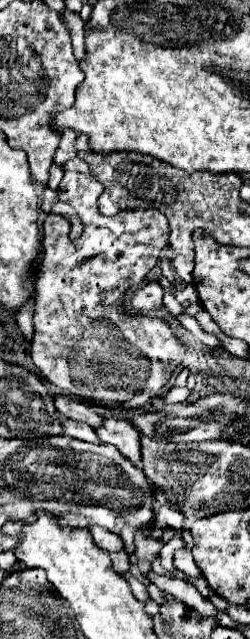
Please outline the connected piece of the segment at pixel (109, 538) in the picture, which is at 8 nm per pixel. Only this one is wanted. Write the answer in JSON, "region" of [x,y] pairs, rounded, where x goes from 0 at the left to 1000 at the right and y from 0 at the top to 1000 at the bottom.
{"region":[[[360,825],[352,831],[360,831],[376,847],[392,850],[392,856],[408,856],[416,862],[456,865],[456,862],[480,862],[496,856],[496,850],[472,837],[456,837],[456,834],[424,831],[408,825]]]}

